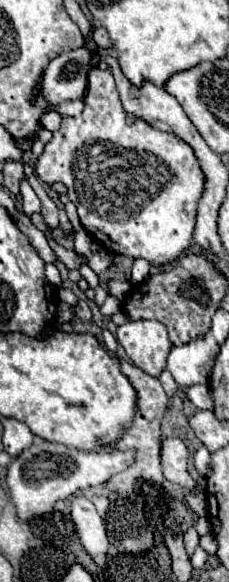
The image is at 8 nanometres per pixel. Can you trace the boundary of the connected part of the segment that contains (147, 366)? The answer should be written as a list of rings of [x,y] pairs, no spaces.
[[[131,320],[118,327],[116,337],[120,337],[120,345],[134,365],[152,377],[158,375],[158,361],[164,361],[164,349],[170,351],[172,347],[168,329],[156,320]]]

